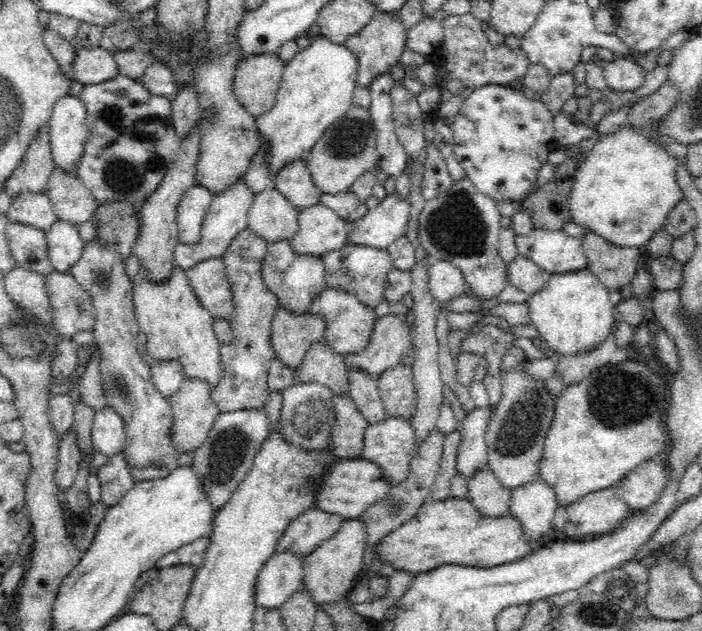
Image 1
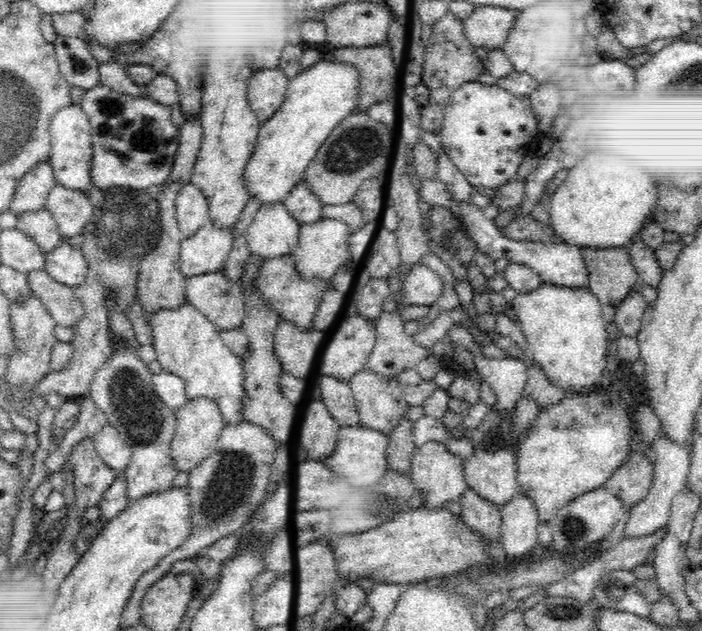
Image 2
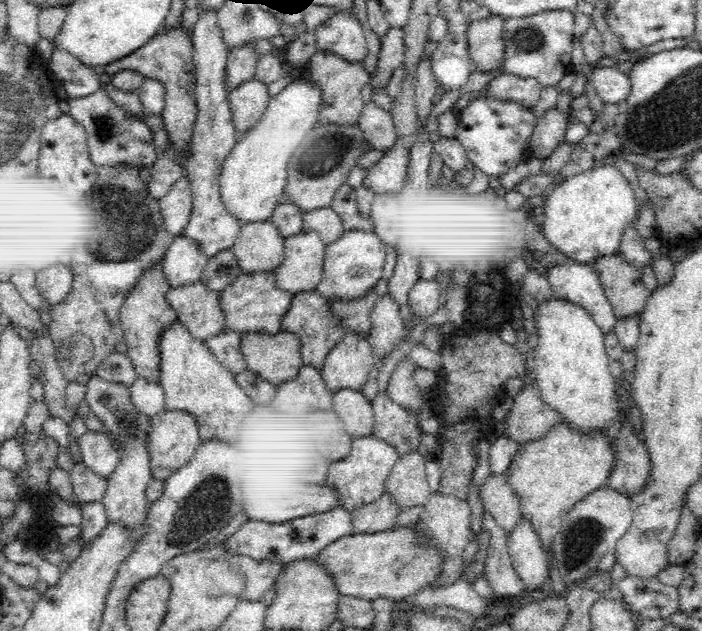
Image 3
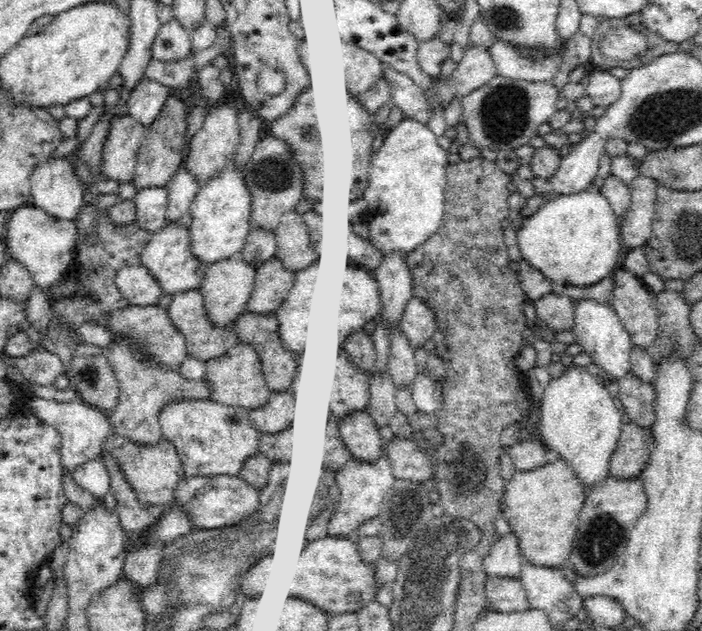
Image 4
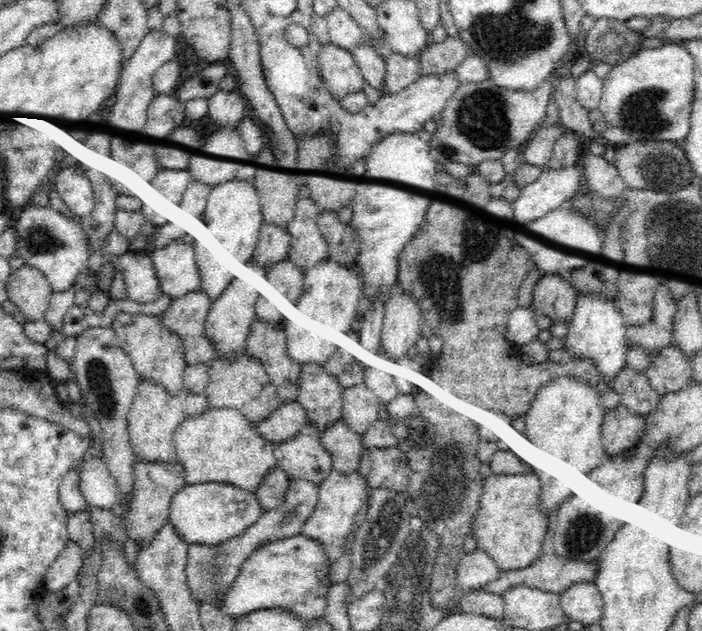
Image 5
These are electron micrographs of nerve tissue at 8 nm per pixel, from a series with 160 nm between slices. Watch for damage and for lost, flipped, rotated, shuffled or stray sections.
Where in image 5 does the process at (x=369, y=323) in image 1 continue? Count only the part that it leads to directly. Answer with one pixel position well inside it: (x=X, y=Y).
(x=266, y=341)

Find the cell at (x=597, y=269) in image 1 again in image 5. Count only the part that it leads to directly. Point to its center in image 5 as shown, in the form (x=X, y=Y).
(x=637, y=289)

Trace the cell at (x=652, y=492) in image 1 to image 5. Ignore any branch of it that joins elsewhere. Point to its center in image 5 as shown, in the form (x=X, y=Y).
(x=622, y=429)

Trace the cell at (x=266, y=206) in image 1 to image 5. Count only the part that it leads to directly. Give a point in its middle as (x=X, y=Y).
(x=229, y=322)

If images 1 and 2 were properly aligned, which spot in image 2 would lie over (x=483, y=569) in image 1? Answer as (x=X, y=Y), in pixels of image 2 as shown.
(x=473, y=567)

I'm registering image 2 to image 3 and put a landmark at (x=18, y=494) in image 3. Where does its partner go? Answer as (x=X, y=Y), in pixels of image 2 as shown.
(x=26, y=496)

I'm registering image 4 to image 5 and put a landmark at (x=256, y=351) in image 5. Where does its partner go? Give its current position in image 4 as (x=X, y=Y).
(x=243, y=354)

